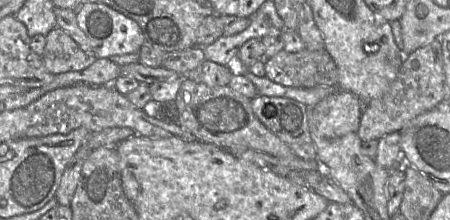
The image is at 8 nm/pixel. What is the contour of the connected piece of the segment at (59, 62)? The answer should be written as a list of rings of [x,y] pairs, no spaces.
[[[56,27],[46,35],[42,60],[46,69],[57,75],[84,70],[92,65],[96,58],[93,53],[84,52],[68,33]]]

